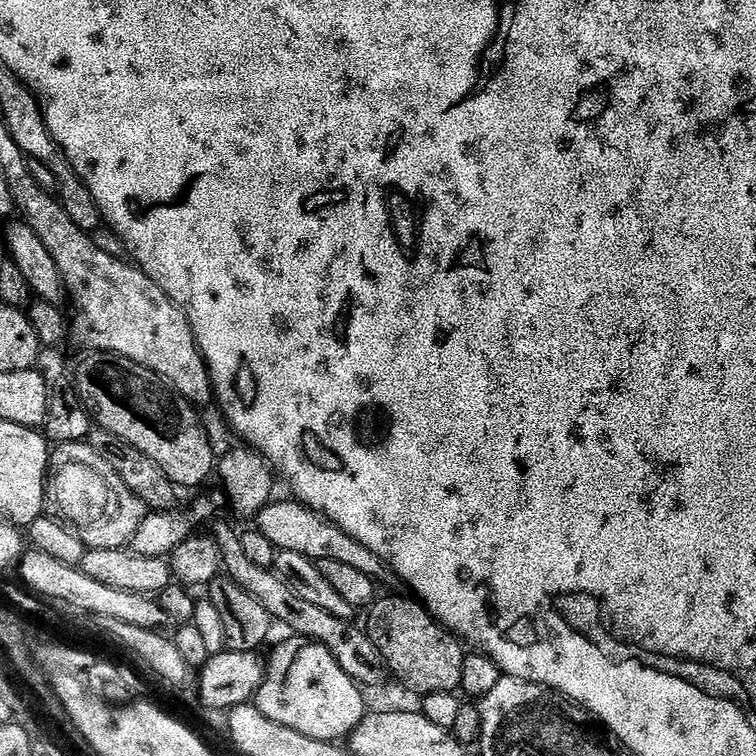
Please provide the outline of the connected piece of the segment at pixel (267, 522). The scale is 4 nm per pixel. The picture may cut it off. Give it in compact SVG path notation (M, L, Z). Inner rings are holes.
M295 498L287 499L273 499L254 518L255 531L270 538L270 542L277 550L282 552L291 550L294 554L302 554L317 562L325 560L355 566L361 574L366 574L371 580L379 581L383 587L385 584L388 587L385 589L392 590L395 589L392 587L397 587L398 581L395 572L378 558L378 554L374 554L374 550L370 550L367 546L362 546L362 542L350 538L350 534L346 534L346 530L338 527L324 513L318 512L314 508L307 508Z

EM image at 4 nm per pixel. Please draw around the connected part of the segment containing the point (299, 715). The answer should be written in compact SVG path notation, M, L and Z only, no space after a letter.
M289 635L272 652L266 662L262 686L256 692L254 703L270 722L290 726L306 738L340 742L351 737L352 731L363 722L366 715L361 685L352 680L342 666L316 640Z

